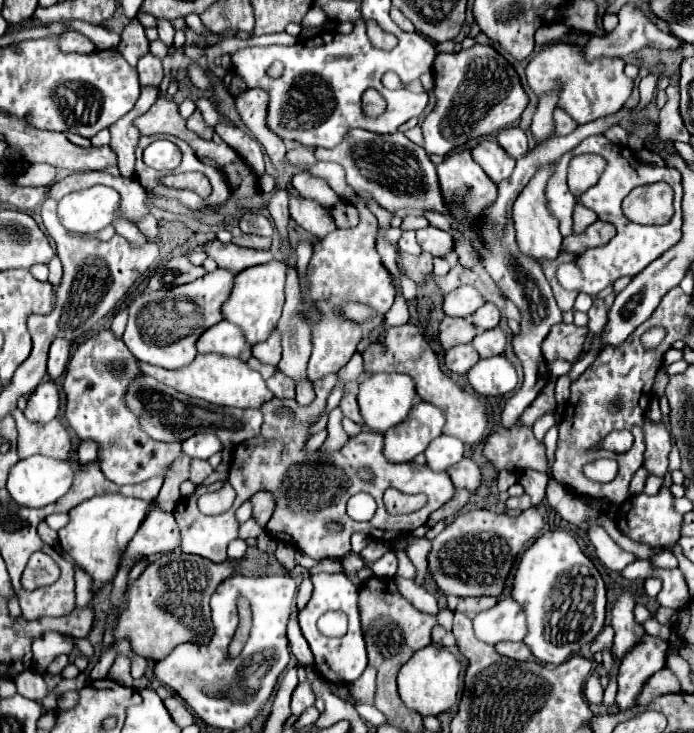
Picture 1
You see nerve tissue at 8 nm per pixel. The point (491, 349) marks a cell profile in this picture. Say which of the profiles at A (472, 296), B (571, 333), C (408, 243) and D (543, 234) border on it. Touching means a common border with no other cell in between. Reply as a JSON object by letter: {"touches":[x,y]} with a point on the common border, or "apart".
{"A":"apart","B":"apart","C":"apart","D":"apart"}

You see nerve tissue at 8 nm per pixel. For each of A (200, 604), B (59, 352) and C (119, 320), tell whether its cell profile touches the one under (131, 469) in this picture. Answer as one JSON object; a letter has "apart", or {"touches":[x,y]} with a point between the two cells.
{"A":"apart","B":{"touches":[67,364]},"C":{"touches":[114,333]}}

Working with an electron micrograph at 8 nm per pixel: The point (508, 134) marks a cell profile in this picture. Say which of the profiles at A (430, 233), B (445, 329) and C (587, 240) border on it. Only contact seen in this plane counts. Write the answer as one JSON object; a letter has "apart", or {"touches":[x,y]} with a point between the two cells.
{"A":"apart","B":"apart","C":"apart"}

